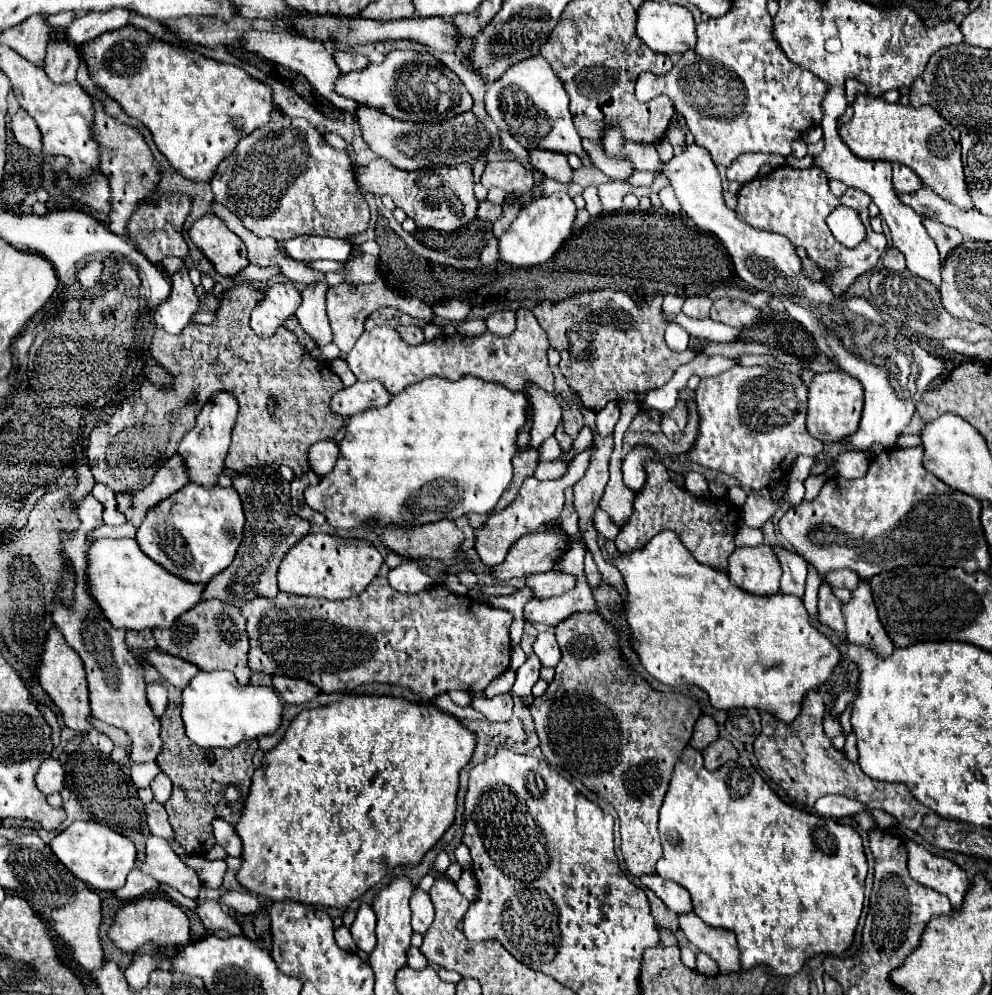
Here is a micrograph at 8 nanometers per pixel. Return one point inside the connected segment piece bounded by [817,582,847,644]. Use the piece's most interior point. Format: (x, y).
(830, 615)

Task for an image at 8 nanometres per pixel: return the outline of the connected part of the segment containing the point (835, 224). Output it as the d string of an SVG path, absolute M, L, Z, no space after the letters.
M839 206L833 210L833 214L827 218L827 224L837 238L847 248L855 248L865 238L865 228L857 216L855 210Z

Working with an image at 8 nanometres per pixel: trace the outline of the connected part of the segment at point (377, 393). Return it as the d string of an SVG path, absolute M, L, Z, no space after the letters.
M355 382L349 388L341 388L339 392L333 394L331 398L331 410L343 418L349 418L353 414L365 412L369 408L381 408L391 400L389 392L373 382Z

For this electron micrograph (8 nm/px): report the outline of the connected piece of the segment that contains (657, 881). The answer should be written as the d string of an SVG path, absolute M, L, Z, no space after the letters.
M643 874L639 880L645 888L651 888L665 902L665 906L669 910L673 910L673 912L691 912L693 910L693 906L689 904L689 892L685 892L685 888L681 888L681 884L663 880L657 874L651 874L651 876Z

